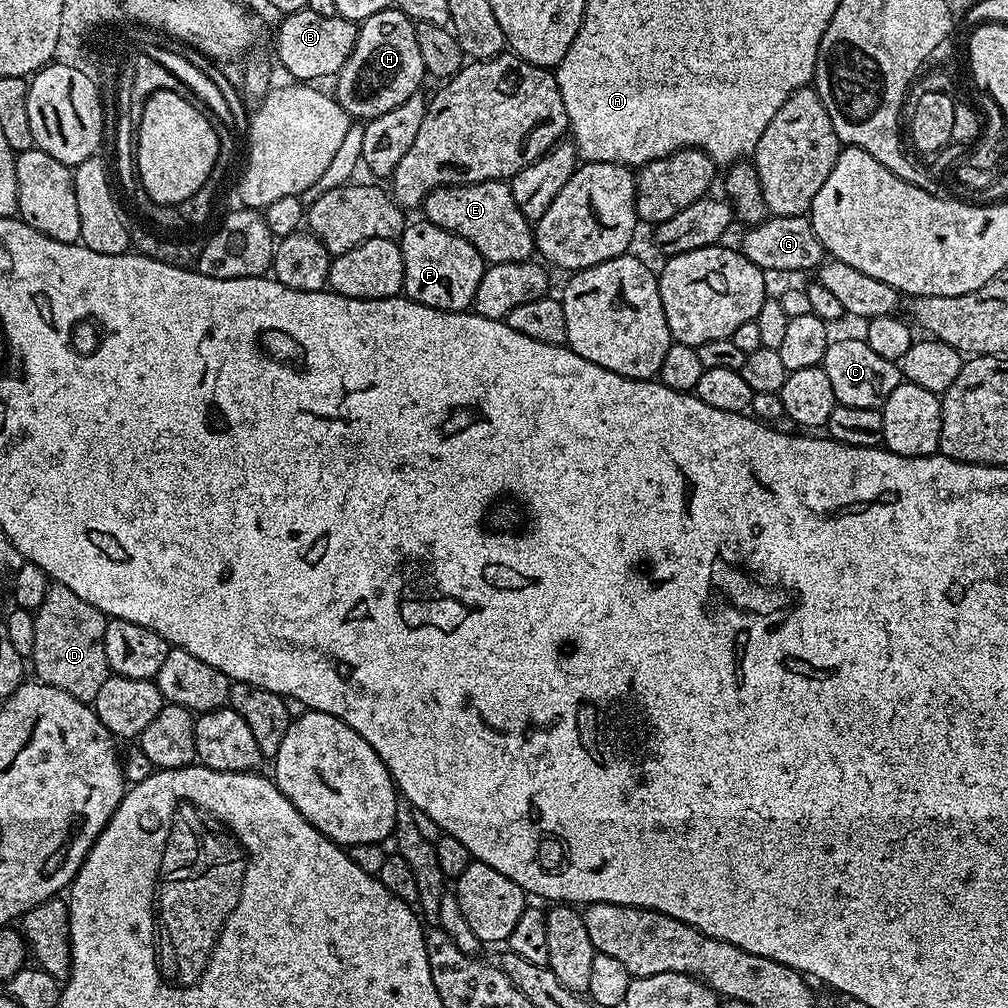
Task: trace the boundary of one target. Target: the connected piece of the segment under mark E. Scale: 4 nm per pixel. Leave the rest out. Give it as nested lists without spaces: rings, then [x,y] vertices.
[[[487,180],[481,184],[451,184],[436,188],[422,205],[423,219],[450,234],[466,238],[488,264],[522,262],[533,255],[536,237],[533,225],[518,210],[511,183]]]

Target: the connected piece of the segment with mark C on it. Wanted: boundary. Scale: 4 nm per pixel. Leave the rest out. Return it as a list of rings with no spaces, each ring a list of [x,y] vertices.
[[[863,338],[833,339],[824,355],[822,367],[826,370],[826,378],[830,378],[836,403],[842,406],[883,409],[886,398],[890,398],[890,394],[894,394],[894,390],[902,382],[899,363],[881,358],[877,352],[870,350],[868,341]]]

